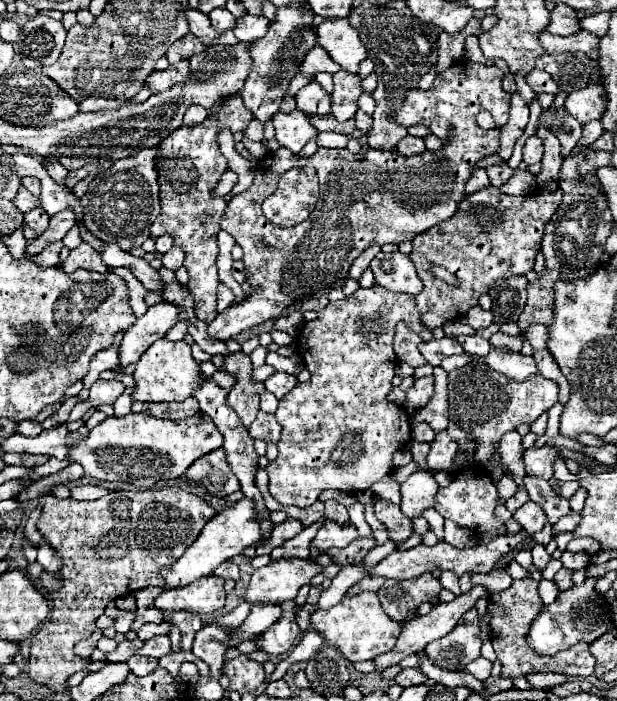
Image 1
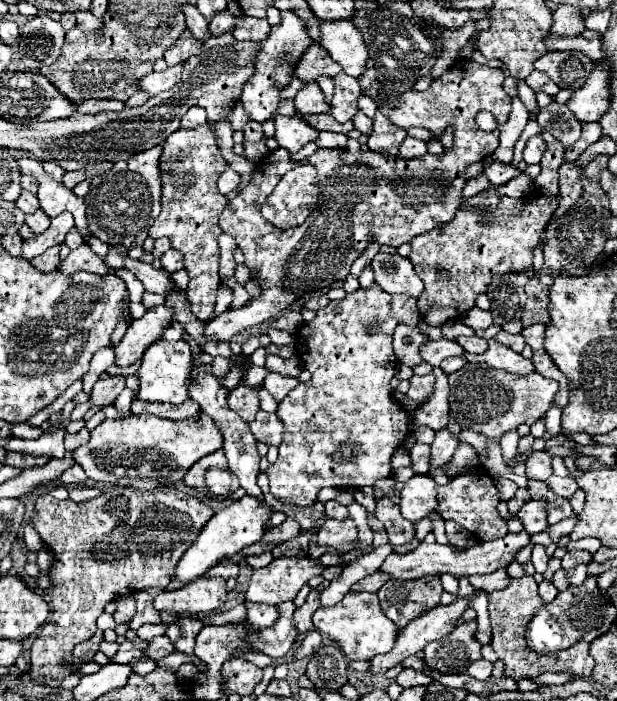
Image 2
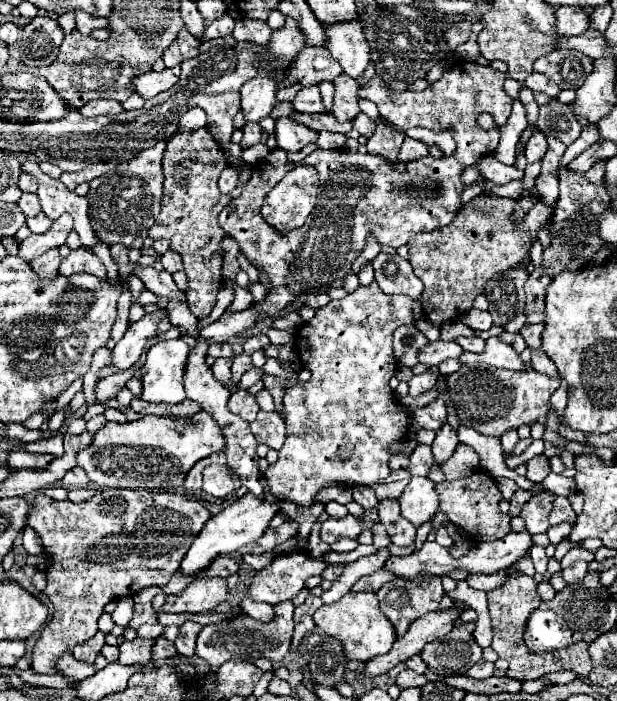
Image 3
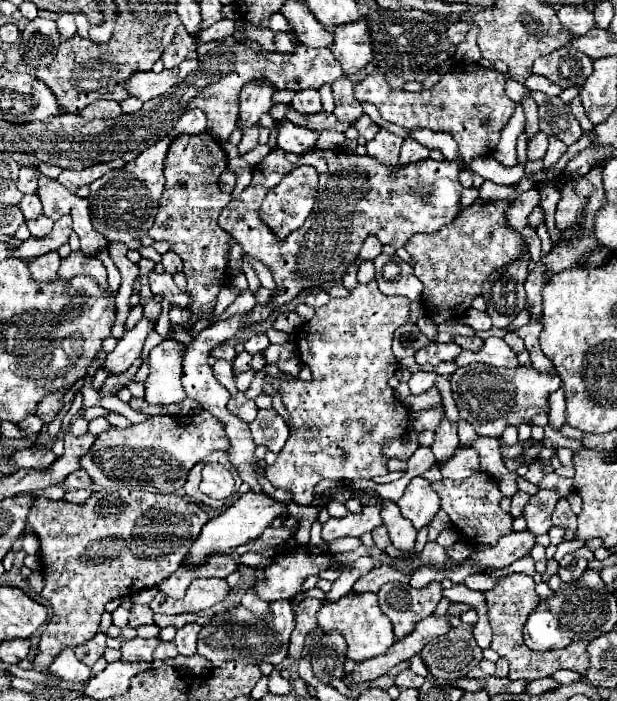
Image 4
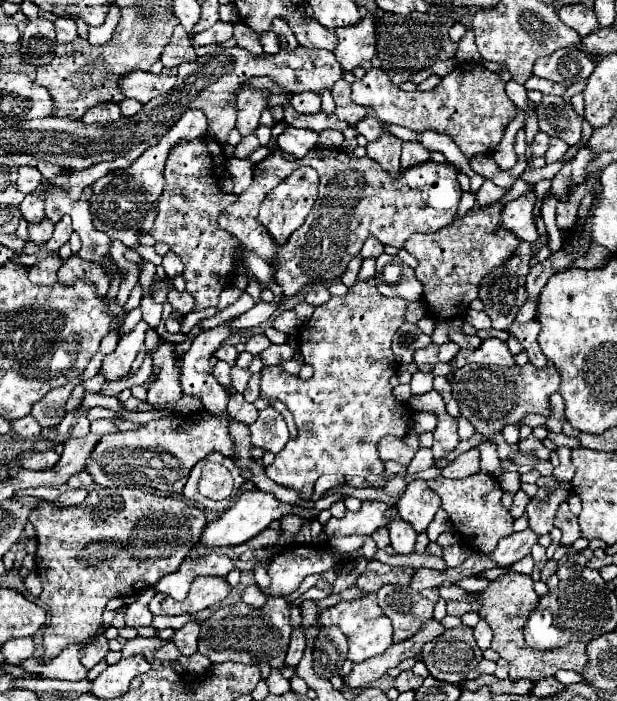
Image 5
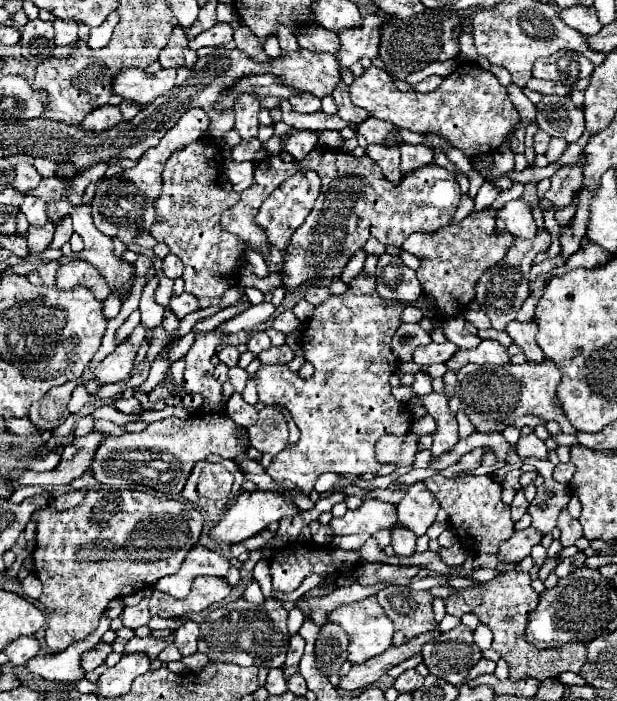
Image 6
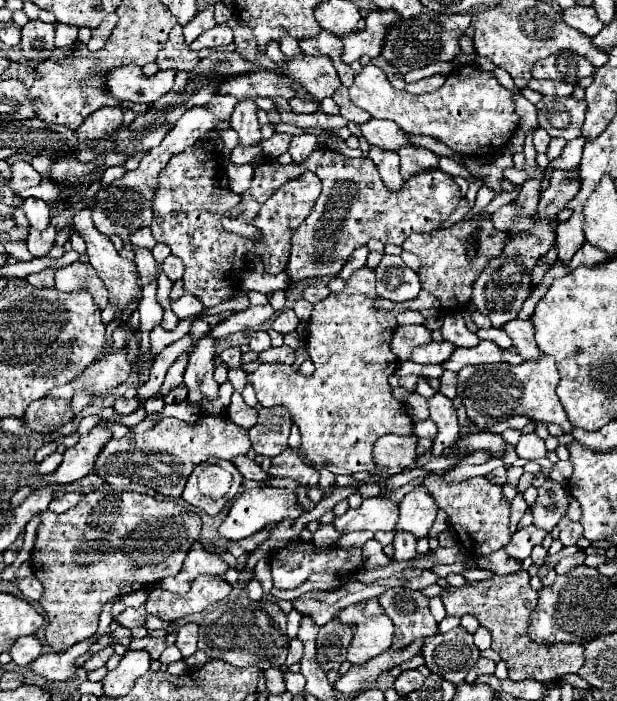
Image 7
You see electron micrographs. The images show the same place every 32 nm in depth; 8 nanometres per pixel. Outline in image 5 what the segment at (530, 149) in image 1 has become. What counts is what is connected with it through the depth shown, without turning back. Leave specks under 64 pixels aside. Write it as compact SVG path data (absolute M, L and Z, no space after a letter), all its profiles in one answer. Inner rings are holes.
M538 132L536 138L534 138L534 144L532 144L532 152L534 156L544 156L546 150L548 150L548 140L550 136L546 132Z

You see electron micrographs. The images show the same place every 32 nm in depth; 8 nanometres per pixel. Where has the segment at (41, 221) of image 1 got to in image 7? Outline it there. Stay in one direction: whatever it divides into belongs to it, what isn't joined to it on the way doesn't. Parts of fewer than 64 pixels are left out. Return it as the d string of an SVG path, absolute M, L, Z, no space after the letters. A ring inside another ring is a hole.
M48 226L48 230L44 230L44 232L30 228L26 246L34 258L44 258L52 250L54 244L56 244L56 228L54 226Z

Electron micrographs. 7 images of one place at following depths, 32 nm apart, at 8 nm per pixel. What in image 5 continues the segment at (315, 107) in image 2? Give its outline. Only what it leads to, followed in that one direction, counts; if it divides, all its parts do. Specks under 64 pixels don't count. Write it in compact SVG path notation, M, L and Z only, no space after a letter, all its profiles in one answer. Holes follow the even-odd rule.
M300 92L300 94L292 94L290 104L296 112L300 114L314 114L320 112L320 96L316 96L314 92Z

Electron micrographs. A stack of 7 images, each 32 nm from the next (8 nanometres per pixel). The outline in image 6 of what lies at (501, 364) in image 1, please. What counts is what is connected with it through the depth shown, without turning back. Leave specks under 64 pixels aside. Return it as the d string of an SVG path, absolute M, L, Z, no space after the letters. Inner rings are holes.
M482 340L472 350L458 350L452 360L446 362L446 368L452 372L458 372L466 364L510 364L508 352L504 346L500 346L496 340Z

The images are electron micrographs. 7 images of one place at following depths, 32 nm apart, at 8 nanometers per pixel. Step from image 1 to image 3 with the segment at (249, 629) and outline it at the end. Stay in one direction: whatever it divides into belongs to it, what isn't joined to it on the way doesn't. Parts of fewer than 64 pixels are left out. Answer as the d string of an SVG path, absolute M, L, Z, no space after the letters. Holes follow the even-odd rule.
M248 594L242 598L240 606L254 618L254 620L260 620L260 622L270 622L274 618L274 608L266 602L256 602L252 600Z

